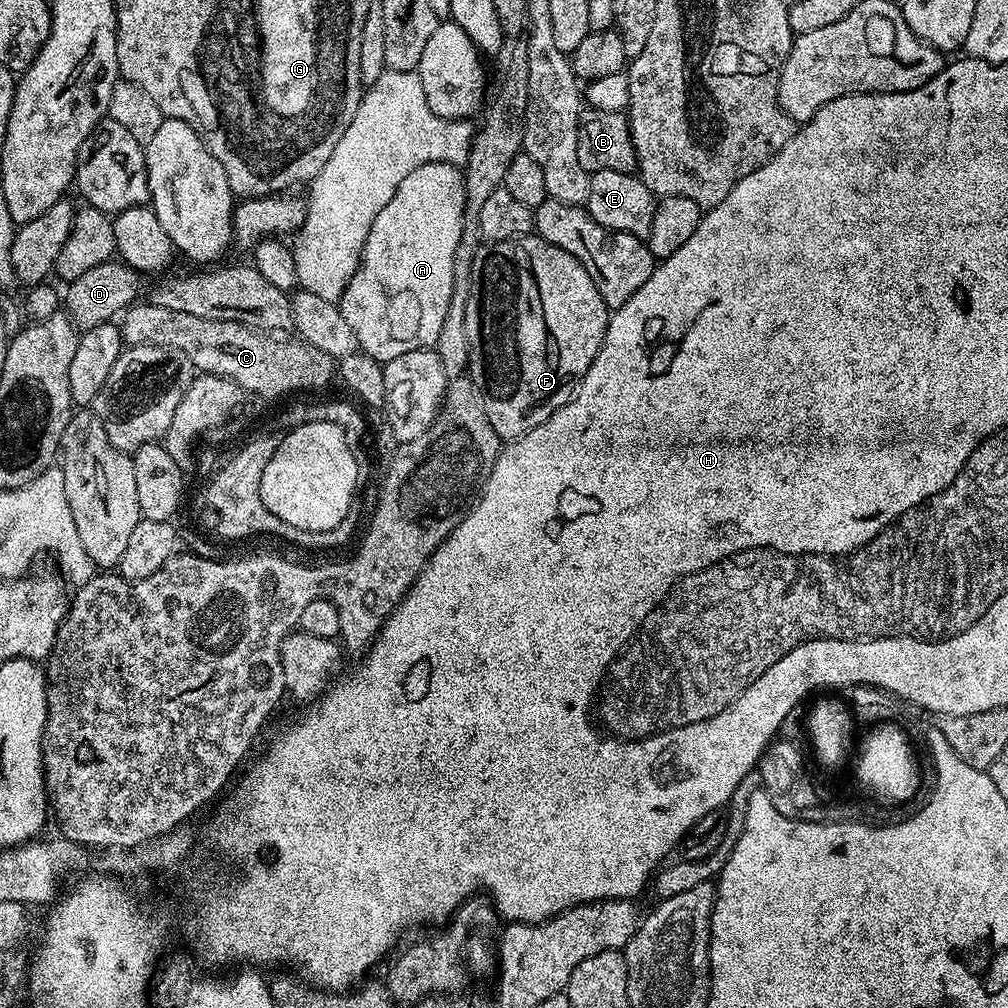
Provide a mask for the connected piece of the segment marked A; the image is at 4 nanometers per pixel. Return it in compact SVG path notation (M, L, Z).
M427 164L418 166L418 170L410 170L406 178L402 178L400 191L394 194L390 202L378 214L376 224L370 228L368 240L364 244L364 253L360 256L360 264L356 267L356 272L352 275L352 281L346 286L344 295L340 297L340 313L342 318L346 318L350 330L354 330L354 338L358 338L360 343L359 351L368 353L369 356L381 362L387 362L398 358L400 352L418 350L431 345L440 329L440 320L446 318L446 306L448 305L448 295L454 286L454 250L456 249L457 234L464 228L464 173L455 164Z

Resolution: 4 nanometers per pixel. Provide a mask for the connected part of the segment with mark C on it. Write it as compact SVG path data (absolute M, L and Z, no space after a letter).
M137 302L132 305L131 308L127 309L123 313L122 319L119 321L118 327L120 329L120 335L123 336L125 345L137 348L145 344L146 346L162 346L163 348L173 348L178 350L182 354L186 354L186 358L190 358L193 369L199 370L201 373L210 376L221 376L226 378L230 382L234 382L239 388L246 394L252 392L256 396L288 396L291 397L293 394L304 394L307 388L324 388L331 380L334 380L334 358L330 354L324 354L322 350L318 350L318 346L310 346L304 340L299 338L293 338L293 340L280 340L279 335L276 334L265 334L259 330L253 330L245 325L236 324L232 320L203 320L202 318L194 318L194 314L182 314L179 310L166 310L166 306L158 306L151 302Z

